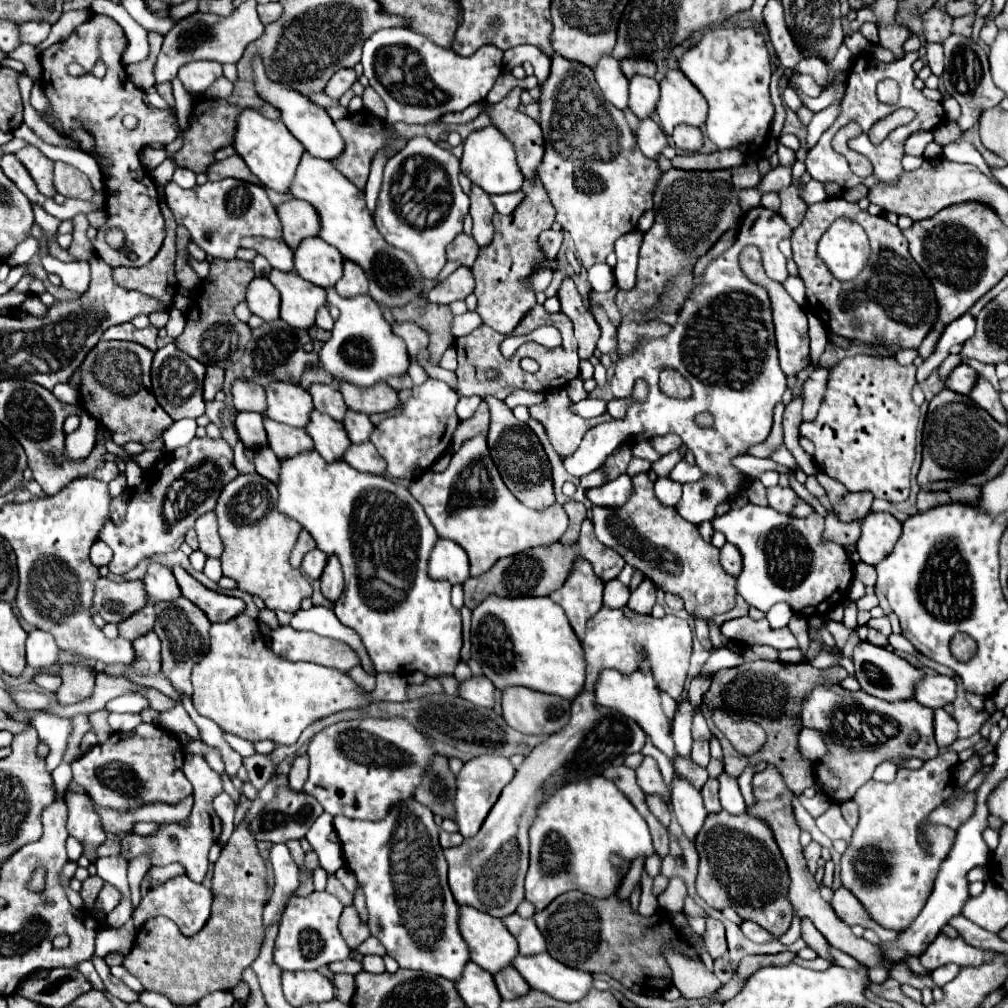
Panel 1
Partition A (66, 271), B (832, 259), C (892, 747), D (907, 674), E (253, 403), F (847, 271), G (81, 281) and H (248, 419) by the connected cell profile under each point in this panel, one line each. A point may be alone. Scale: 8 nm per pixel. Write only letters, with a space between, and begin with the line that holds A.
A G
B F
C
D
E
H

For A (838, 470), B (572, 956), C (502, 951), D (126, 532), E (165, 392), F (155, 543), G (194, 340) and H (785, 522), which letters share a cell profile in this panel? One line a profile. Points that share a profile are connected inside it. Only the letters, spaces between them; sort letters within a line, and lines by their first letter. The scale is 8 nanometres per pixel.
A
B
C
D F
E
G
H

